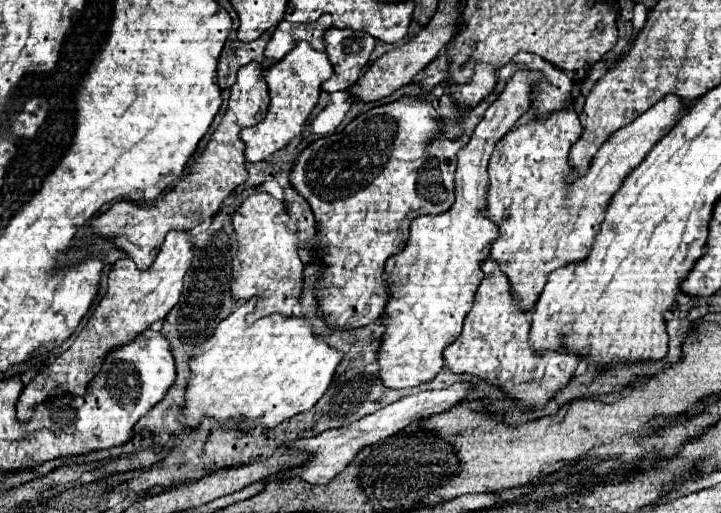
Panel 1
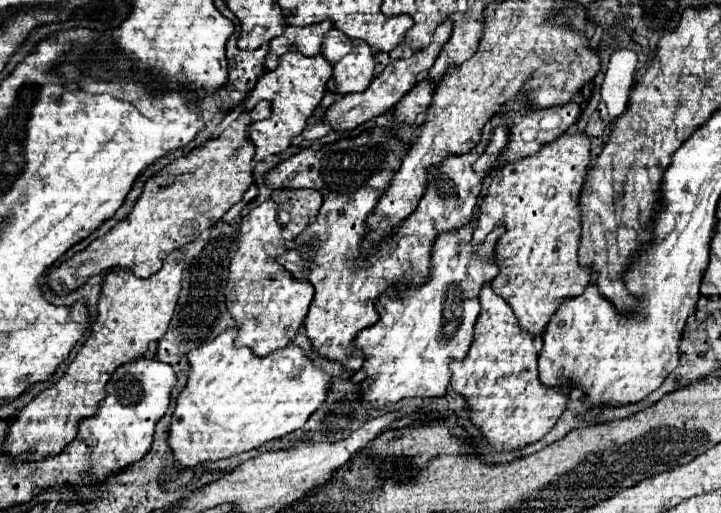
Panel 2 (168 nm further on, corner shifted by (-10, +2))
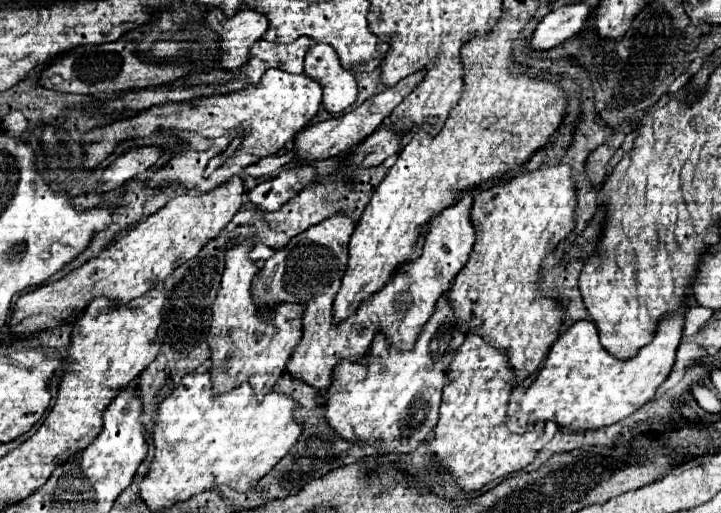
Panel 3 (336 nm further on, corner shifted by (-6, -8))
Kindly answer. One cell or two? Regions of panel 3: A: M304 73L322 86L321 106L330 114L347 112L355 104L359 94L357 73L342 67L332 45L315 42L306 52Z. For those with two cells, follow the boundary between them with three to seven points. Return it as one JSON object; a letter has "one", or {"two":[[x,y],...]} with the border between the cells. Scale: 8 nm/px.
{"A":"one"}

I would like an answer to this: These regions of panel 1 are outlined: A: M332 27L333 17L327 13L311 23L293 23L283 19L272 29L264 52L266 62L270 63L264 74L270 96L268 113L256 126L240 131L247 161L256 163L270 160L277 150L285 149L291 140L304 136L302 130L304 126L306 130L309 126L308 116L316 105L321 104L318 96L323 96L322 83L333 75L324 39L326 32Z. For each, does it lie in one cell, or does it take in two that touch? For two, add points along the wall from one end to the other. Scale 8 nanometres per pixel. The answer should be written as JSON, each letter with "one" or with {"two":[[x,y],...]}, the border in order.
{"A":{"two":[[324,51],[315,49],[306,40],[301,40],[278,61],[269,62]]}}

